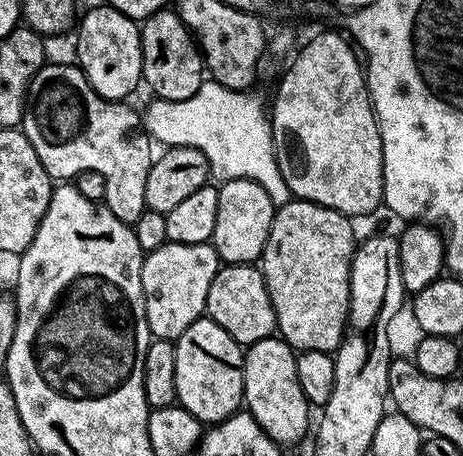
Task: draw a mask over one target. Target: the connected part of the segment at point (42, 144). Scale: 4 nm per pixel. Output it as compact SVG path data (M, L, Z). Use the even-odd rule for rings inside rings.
M44 62L27 86L27 104L21 130L31 142L47 174L55 181L71 181L83 171L96 171L105 177L105 206L122 223L134 225L145 210L145 177L149 177L149 145L152 138L144 120L123 101L107 100L93 89L82 68L71 63Z

